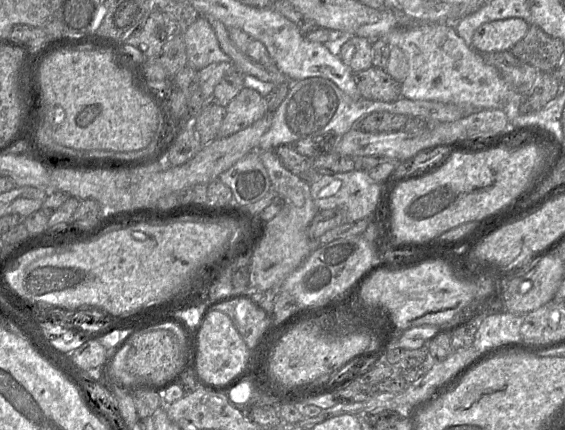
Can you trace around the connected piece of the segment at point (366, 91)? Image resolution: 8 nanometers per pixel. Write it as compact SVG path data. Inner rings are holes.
M372 66L354 73L354 81L361 97L365 99L392 102L401 97L401 83L384 69Z

